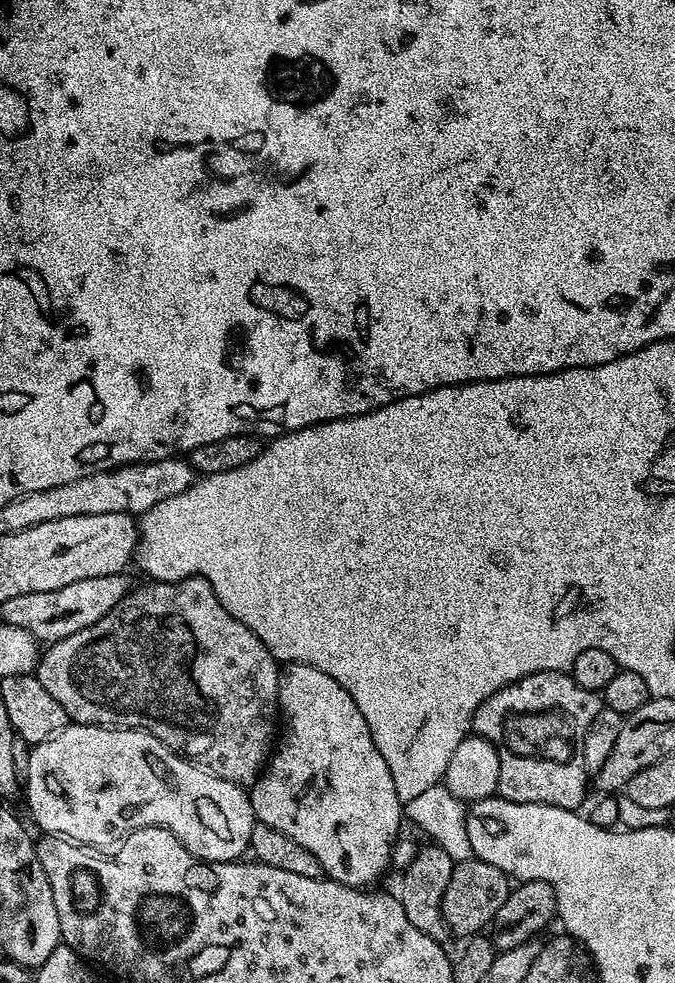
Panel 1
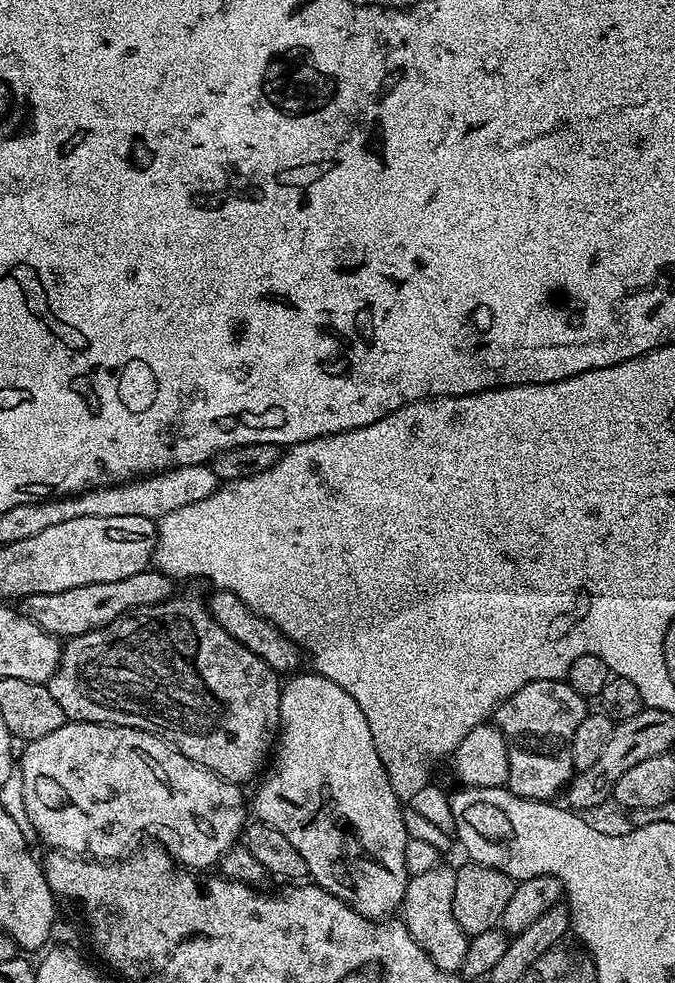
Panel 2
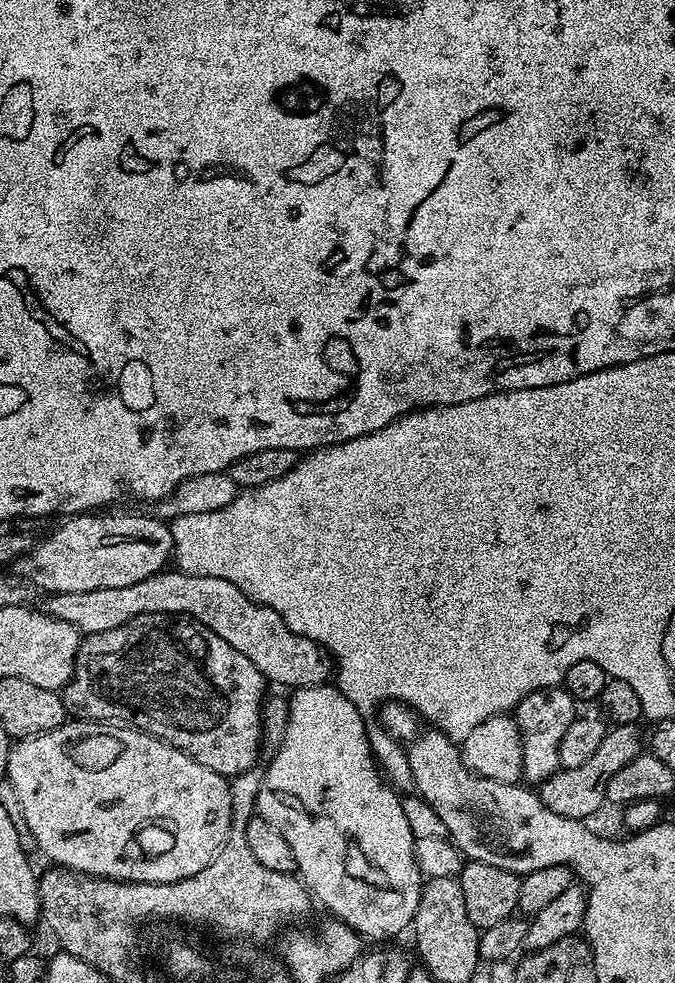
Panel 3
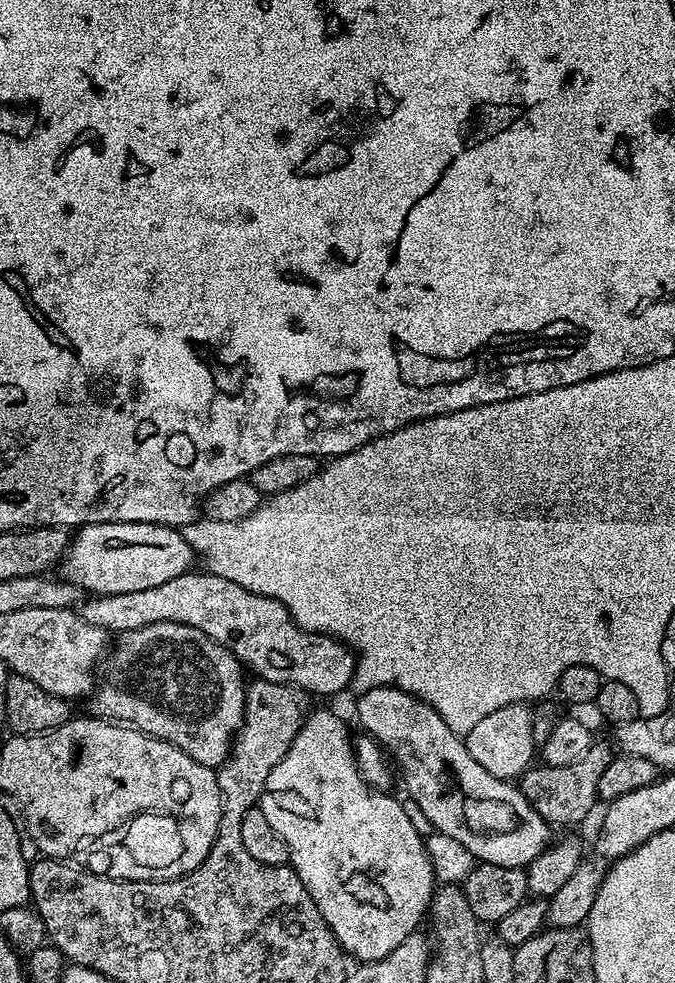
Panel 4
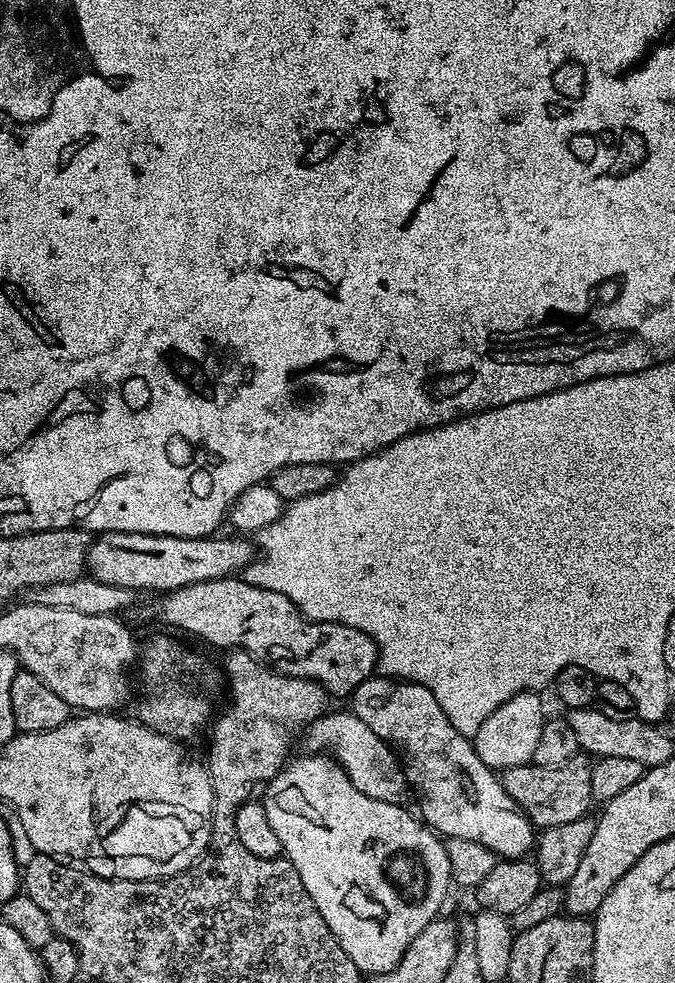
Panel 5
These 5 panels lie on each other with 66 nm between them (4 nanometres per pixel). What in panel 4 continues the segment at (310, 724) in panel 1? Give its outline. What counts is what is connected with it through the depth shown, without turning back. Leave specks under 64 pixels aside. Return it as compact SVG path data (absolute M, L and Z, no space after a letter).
M313 709L305 717L304 724L295 736L294 742L291 743L286 758L282 758L281 762L274 766L274 770L270 770L270 776L266 778L264 793L261 794L258 805L262 810L262 814L266 814L270 826L274 826L274 830L278 830L278 834L282 834L282 838L286 838L290 867L298 874L298 878L302 878L306 890L314 898L314 906L318 906L322 918L335 934L340 947L344 949L349 957L357 956L357 961L360 962L386 958L394 950L394 946L406 942L406 938L410 933L417 931L421 927L420 922L425 919L436 891L435 872L433 864L430 862L427 843L423 835L420 836L405 808L390 795L392 794L383 789L370 787L361 776L356 762L354 740L353 737L350 738L350 732L345 722L330 710L315 711Z

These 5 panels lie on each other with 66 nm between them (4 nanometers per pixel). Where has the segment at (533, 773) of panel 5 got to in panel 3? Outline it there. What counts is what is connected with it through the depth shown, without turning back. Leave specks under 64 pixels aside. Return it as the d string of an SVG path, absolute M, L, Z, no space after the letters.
M617 724L609 727L598 745L598 750L594 750L594 754L588 761L582 762L582 766L555 772L539 785L538 795L543 804L554 810L554 814L562 814L562 818L581 822L587 821L587 816L594 815L600 807L605 807L608 798L606 786L610 786L610 778L614 778L614 774L618 774L618 770L622 770L626 762L641 755L640 736L636 730L636 724Z

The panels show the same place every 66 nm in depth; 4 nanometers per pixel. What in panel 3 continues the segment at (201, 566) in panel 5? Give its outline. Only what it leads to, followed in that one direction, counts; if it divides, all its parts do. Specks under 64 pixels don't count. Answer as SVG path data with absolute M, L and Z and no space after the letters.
M81 514L69 516L44 541L32 547L14 562L15 575L27 580L33 589L54 592L81 592L82 590L110 590L114 586L134 586L152 574L169 567L173 559L172 529L155 515L149 516L104 516L108 514Z

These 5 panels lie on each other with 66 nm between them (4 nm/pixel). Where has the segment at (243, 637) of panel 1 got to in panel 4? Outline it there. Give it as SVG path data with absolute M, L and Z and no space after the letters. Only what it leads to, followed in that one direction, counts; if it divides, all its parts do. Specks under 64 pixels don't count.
M154 622L125 632L117 640L120 641L116 649L114 644L107 653L98 672L98 683L90 693L91 715L134 727L147 736L157 736L190 754L194 762L202 762L202 766L213 770L219 769L232 755L232 741L244 725L248 693L248 684L244 680L245 665L233 652L226 650L226 646L214 642L214 638L202 634L202 630L194 630L194 626L182 622Z

